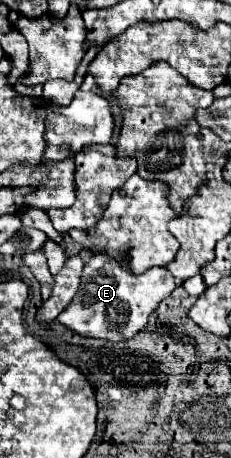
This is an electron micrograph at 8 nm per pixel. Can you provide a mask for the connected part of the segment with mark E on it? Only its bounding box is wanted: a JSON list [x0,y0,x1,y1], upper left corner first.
[57,254,177,342]

